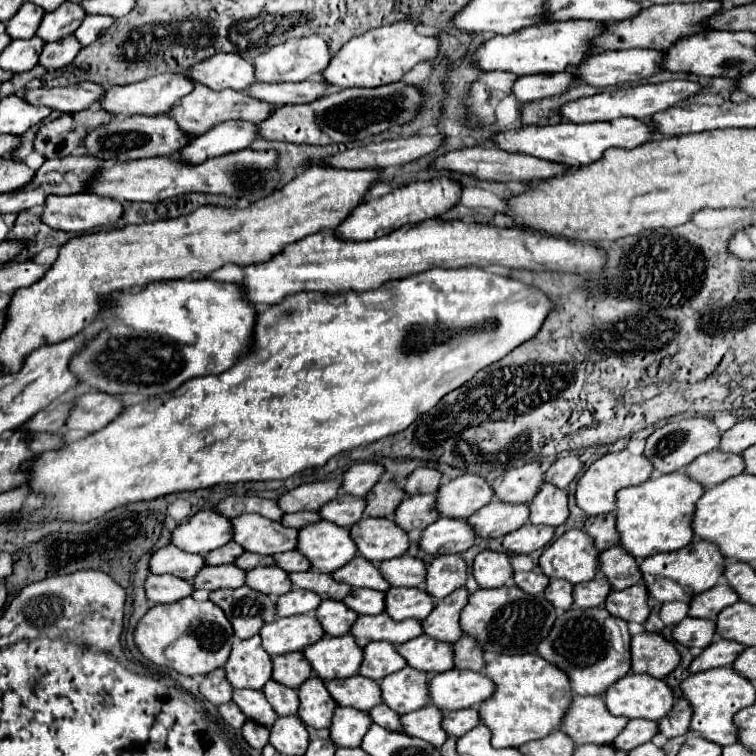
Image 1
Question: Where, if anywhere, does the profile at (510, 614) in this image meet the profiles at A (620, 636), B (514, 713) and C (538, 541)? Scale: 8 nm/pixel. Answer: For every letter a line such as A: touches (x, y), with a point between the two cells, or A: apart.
A: touches (547, 634)
B: touches (518, 653)
C: apart

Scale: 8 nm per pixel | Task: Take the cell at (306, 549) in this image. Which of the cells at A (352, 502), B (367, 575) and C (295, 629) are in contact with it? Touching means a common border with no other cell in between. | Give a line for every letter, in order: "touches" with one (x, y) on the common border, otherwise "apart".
A: touches (334, 523)
B: touches (344, 564)
C: apart

